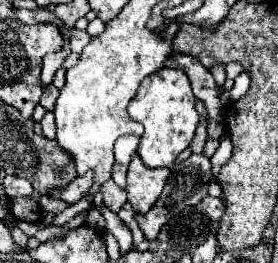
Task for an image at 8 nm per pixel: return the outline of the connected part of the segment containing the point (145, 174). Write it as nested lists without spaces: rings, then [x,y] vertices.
[[[135,154],[127,172],[127,200],[135,212],[147,212],[155,200],[159,198],[165,180],[169,176],[169,168],[151,170],[147,168],[141,158]]]

